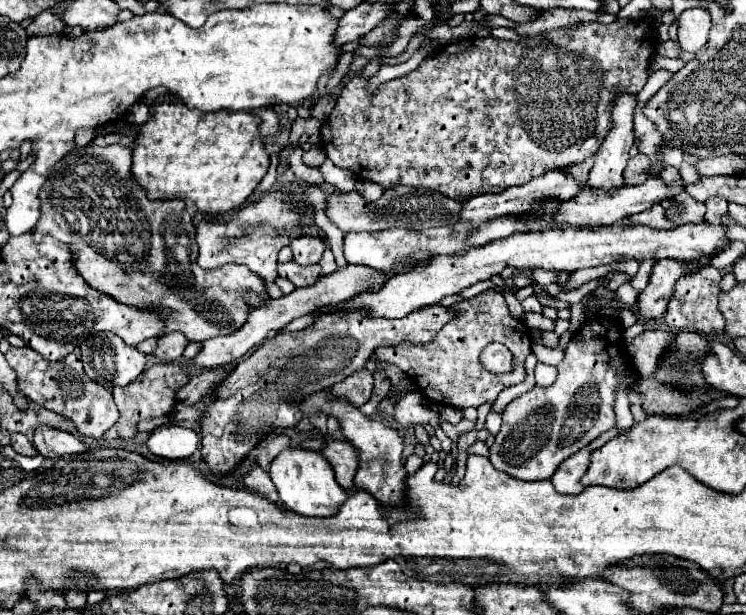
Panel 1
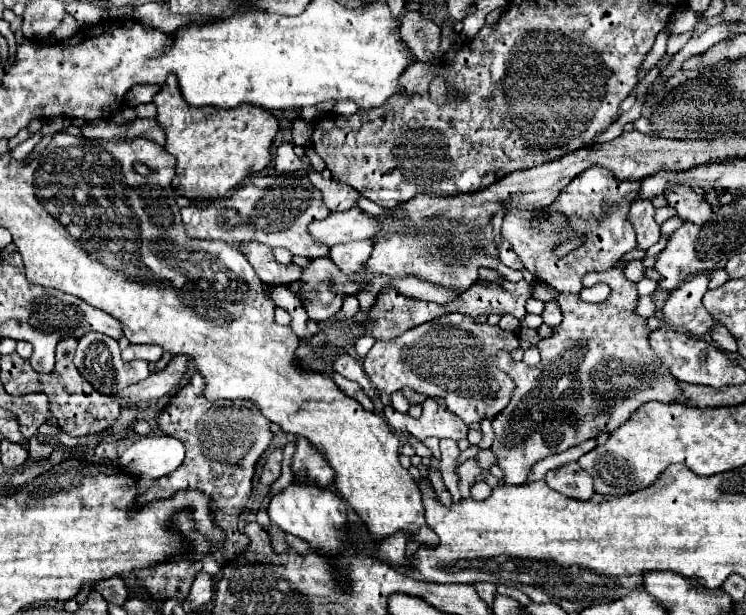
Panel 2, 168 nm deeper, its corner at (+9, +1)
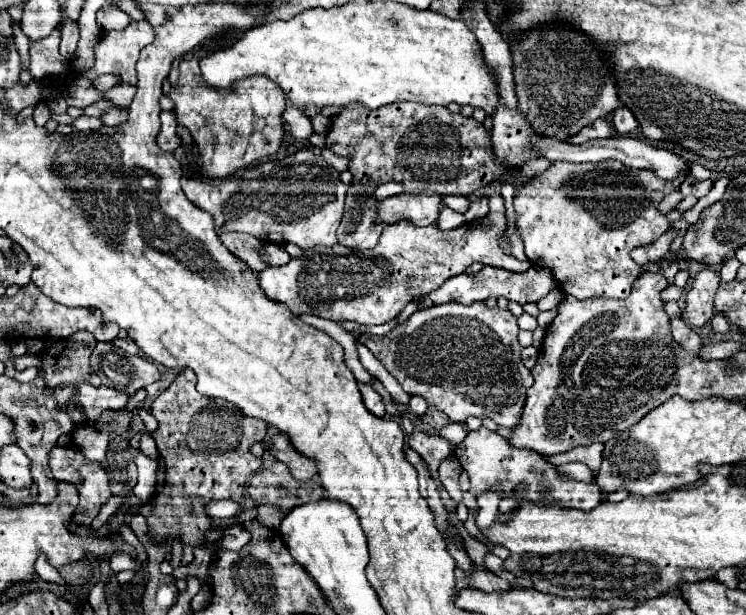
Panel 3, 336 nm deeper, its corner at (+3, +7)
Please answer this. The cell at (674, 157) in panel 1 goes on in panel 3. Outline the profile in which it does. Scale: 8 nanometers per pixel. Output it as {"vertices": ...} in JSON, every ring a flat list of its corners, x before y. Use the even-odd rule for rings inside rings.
{"vertices":[[625,106,617,108,617,110,613,112,613,116,615,116,615,130,617,130,619,134,629,134,629,132,633,132,639,127,635,116,632,112,629,112]]}

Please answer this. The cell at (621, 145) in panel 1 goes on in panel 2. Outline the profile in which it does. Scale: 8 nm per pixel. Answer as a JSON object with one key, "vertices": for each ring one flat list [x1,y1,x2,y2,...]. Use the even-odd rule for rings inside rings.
{"vertices":[[593,166,581,172,581,176,575,176,573,184,569,184,569,188,565,188,565,192,561,192,561,196,557,196,557,200,549,206,553,212,563,212,563,216,569,216,569,224,565,224,565,228,553,228,551,224,531,228,529,220,533,220,533,212,537,210,525,210,507,212,501,232,511,242,521,264,537,278,537,282,549,284,557,292,579,294,583,290,581,280,585,274,611,270,623,254,637,246,635,230,629,222,629,208,637,199,639,190,639,181,621,182,609,169],[573,236,585,236,585,244,575,248,569,256,555,256,557,244,561,244,561,240,571,240]]}

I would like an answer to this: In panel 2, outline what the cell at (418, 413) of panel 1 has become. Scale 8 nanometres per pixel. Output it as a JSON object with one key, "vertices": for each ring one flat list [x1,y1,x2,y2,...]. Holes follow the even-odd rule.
{"vertices":[[435,400,423,404,421,418,411,418,409,414,401,414,395,408,387,406,385,420,393,430,409,432,417,440,423,440,427,436,461,440,461,438,467,438,467,432,469,432,469,428,457,416,453,416,453,412,439,406]]}

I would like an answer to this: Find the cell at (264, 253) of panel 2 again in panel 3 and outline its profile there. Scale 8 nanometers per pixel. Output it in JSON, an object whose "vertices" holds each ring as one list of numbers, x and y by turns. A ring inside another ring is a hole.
{"vertices":[[227,232,219,236,223,240,223,244,239,258,243,258,247,262,247,266,251,266,251,270,261,272,265,270,269,264,263,260,261,248,265,246,259,238,253,238,251,234,243,234,243,232]]}

